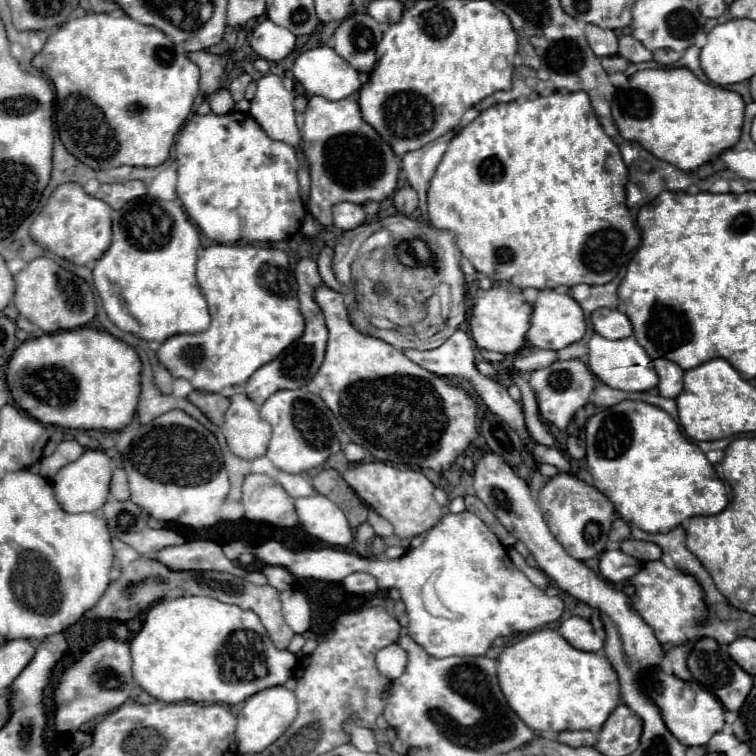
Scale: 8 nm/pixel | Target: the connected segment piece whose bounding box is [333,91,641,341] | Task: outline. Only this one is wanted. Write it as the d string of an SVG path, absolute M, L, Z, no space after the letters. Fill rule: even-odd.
M577 91L577 93L551 93L551 95L549 95L549 97L537 97L537 99L529 99L529 101L523 101L523 103L517 103L517 101L511 101L511 103L505 103L505 105L499 105L499 107L497 107L497 105L495 105L495 107L491 107L491 103L493 103L493 102L492 102L492 100L482 100L482 101L481 101L481 102L483 102L483 103L479 103L479 104L478 104L478 105L476 105L476 106L474 106L474 107L471 107L471 108L470 108L470 109L468 109L468 110L467 110L467 111L466 111L466 112L465 112L465 114L464 114L464 115L463 115L463 121L462 121L462 122L461 122L461 124L460 124L460 125L459 125L459 126L458 126L458 127L456 127L456 128L455 128L455 129L453 129L453 130L451 130L451 131L449 131L449 132L448 132L448 133L446 133L446 134L445 134L445 135L443 135L443 136L442 136L442 137L439 137L439 139L436 139L436 140L435 140L435 141L432 141L432 142L431 142L431 143L428 143L428 144L427 144L427 145L425 145L425 146L423 146L423 147L422 147L422 148L421 148L421 149L425 149L425 153L423 153L423 157L421 157L421 161L419 161L419 171L421 171L421 177L423 177L423 179L425 179L425 181L427 181L427 193L425 193L425 208L426 208L426 211L425 211L425 215L423 215L423 211L422 211L422 209L421 209L421 197L419 197L419 193L417 193L417 205L419 205L419 210L421 210L421 218L417 218L417 219L416 219L416 220L417 220L417 221L404 221L404 215L403 215L403 214L399 214L399 213L397 213L397 214L395 214L395 215L393 215L393 216L390 216L390 217L387 217L387 218L383 218L383 219L377 219L377 220L375 220L375 221L371 221L371 222L367 222L367 223L373 223L373 225L375 225L375 231L373 231L373 233L377 233L377 231L379 231L379 229L387 229L387 231L389 231L389 233L391 233L391 241L389 241L389 243L387 243L387 245L385 245L385 247L381 247L381 249L373 249L373 251L369 251L369 253L361 253L361 247L363 247L363 243L361 243L361 245L359 245L359 247L357 247L357 249L355 249L355 255L353 255L353 259L351 259L351 261L349 261L349 259L345 259L345 251L343 251L343 247L337 247L337 243L336 243L336 246L335 246L335 248L334 248L334 256L333 256L333 271L334 271L334 273L335 273L335 276L336 276L336 278L337 278L337 279L341 279L341 278L340 278L340 276L346 276L346 274L349 274L349 273L350 273L350 274L351 274L351 282L352 282L352 284L353 284L353 286L354 286L354 289L355 289L355 293L356 293L356 299L357 299L357 302L358 302L358 309L359 309L359 311L360 311L360 312L361 312L361 313L363 313L363 314L364 314L364 315L365 315L365 316L366 316L366 317L367 317L367 321L366 321L366 322L365 322L365 323L363 323L363 321L351 321L351 322L352 322L352 323L353 323L353 325L354 325L354 327L355 327L355 328L356 328L356 329L357 329L357 330L359 330L359 331L360 331L360 332L362 332L362 333L363 333L363 329L365 329L365 327L369 327L369 325L371 325L371 327L372 327L372 325L374 325L374 321L375 321L375 316L379 316L379 317L383 317L383 318L387 318L387 319L388 319L388 320L390 320L390 321L391 321L391 322L392 322L392 323L393 323L393 324L394 324L394 328L395 328L395 329L398 329L398 330L397 330L397 331L399 331L399 333L401 333L401 335L405 335L405 337L409 337L409 339L411 339L411 341L425 341L425 339L429 339L429 338L430 338L430 337L432 337L432 336L433 336L433 335L435 335L435 334L437 334L437 333L439 333L439 331L441 331L441 329L444 329L444 328L445 328L445 323L446 323L446 322L447 322L447 319L448 319L448 318L449 318L449 313L451 313L451 307L452 307L452 306L453 306L453 295L451 295L451 285L449 285L449 283L451 283L451 281L459 281L459 279L463 279L463 281L465 281L465 276L473 276L473 279L488 279L488 289L490 289L490 288L491 288L491 287L492 287L492 286L493 286L493 284L494 284L494 282L497 282L497 281L507 281L507 283L515 283L515 285L517 285L517 287L521 287L521 289L525 289L525 287L535 287L535 289L542 289L542 290L540 290L540 291L545 291L545 289L553 289L553 291L555 291L555 293L567 293L567 295L569 295L569 297L571 297L571 299L573 299L573 297L572 297L572 296L571 296L571 295L570 295L570 289L571 289L571 288L572 288L572 287L574 287L574 286L573 286L573 285L575 285L575 286L576 286L576 285L579 285L579 283L587 283L587 285L605 285L605 283L609 283L609 281L611 281L611 279L613 279L613 277L615 277L615 275L617 275L617 271L619 271L619 267L621 267L621 257L623 257L623 265L627 265L627 263L629 263L629 261L631 261L631 257L633 257L633 253L635 253L635 249L637 249L637 245L639 245L639 241L641 241L641 237L639 237L639 231L637 231L637 227L635 227L635 223L633 223L633 219L631 219L631 215L629 215L629 209L627 209L627 205L625 205L625 183L627 183L627 167L625 167L625 163L623 163L623 159L621 159L621 153L619 153L619 149L617 149L617 145L615 145L615 143L613 143L613 141L611 141L611 137L609 137L609 135L605 135L605 131L603 131L603 127L601 127L601 125L599 125L599 121L597 121L597 115L595 115L595 113L593 113L593 107L591 107L591 103L589 103L589 97L587 97L587 93L585 93L585 91ZM416 238L419 238L419 239L421 239L421 240L423 240L423 241L424 241L424 242L426 242L426 243L427 243L427 245L428 245L428 247L429 247L429 249L430 249L430 250L431 250L431 253L432 253L432 254L433 254L433 257L434 257L434 258L435 258L435 260L434 260L434 261L435 261L435 263L433 263L433 265L432 265L432 267L435 267L435 269L437 269L437 275L439 275L439 281L441 281L441 283L439 283L439 285L437 285L437 287L435 287L435 291L433 291L433 295L431 295L431 297L429 297L429 299L427 299L427 303L425 303L425 311L427 311L427 315L425 315L425 319L421 319L421 321L417 321L417 323L411 323L411 321L409 321L409 319L407 319L407 317L405 317L405 313L403 313L403 307L401 307L401 305L399 305L399 303L397 303L397 299L395 299L395 291L393 291L393 289L395 289L395 285L397 285L397 281L399 281L399 275L397 275L397 273L399 273L399 271L395 271L395 269L399 269L399 267L401 267L401 265L403 265L403 264L401 264L401 263L400 263L400 261L399 261L399 260L398 260L398 258L397 258L397 254L396 254L396 248L397 248L397 246L398 246L398 245L399 245L399 244L400 244L400 243L401 243L401 242L403 242L403 241L411 241L411 240L413 240L413 239L416 239Z

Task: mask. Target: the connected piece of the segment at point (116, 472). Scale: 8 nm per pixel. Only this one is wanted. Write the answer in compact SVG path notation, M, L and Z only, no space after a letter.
M121 467L113 469L113 477L111 477L111 497L125 501L129 499L129 485L127 485L127 473Z

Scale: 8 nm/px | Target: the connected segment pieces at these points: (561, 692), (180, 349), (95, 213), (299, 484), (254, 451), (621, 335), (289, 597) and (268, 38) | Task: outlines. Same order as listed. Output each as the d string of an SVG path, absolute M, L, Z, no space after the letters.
M555 629L533 631L521 641L505 647L497 657L497 675L509 707L517 713L517 717L521 717L521 721L525 721L525 725L537 733L559 733L565 729L589 729L597 733L609 713L619 705L619 681L607 657L601 653L587 653L571 647Z
M211 245L197 261L197 283L207 299L211 327L193 335L173 335L157 349L159 363L179 379L187 379L197 391L219 393L223 387L245 385L245 381L265 363L273 361L285 347L301 337L305 323L299 313L297 283L289 269L285 251L253 245Z
M63 183L51 193L47 205L31 223L29 235L35 243L45 245L47 251L69 263L91 265L111 245L111 217L113 209L105 201L87 195L77 183Z
M279 471L275 475L275 481L291 495L291 497L309 497L315 493L315 489L311 487L311 481L303 475L293 475L293 473L285 473Z
M233 395L223 417L223 425L215 427L219 427L225 445L237 457L251 463L251 459L265 455L271 437L271 425L259 417L257 405L249 401L249 397Z
M597 309L591 313L591 323L595 333L607 339L625 339L633 335L633 327L625 313L617 309Z
M287 589L281 593L281 599L283 599L283 617L287 625L295 633L305 633L311 625L311 609L305 595L299 591Z
M261 19L253 31L251 31L251 39L249 39L253 51L267 61L281 61L283 57L287 57L293 47L295 47L295 35L289 33L289 29L275 25L269 19Z

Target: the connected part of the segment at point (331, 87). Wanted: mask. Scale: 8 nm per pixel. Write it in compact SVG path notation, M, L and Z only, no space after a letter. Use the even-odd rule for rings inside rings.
M317 47L297 57L293 77L303 85L307 97L321 95L331 101L359 91L359 73L331 47Z

